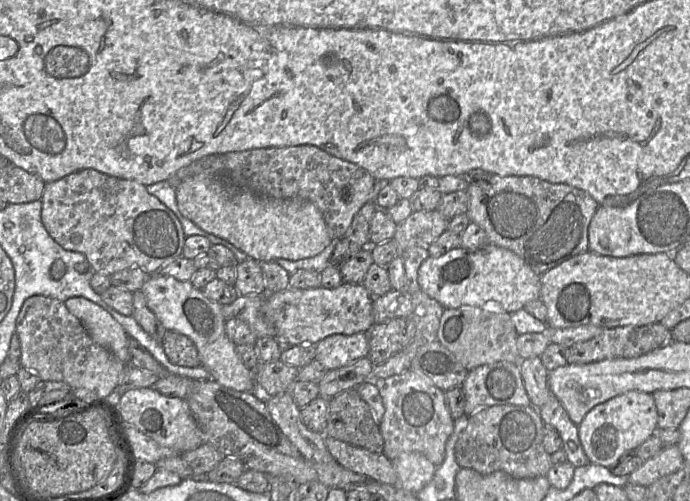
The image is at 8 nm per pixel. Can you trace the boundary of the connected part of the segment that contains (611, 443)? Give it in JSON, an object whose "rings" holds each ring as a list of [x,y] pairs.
{"rings":[[[629,391],[593,407],[578,425],[578,436],[590,463],[609,467],[625,452],[636,450],[658,429],[653,395]]]}

